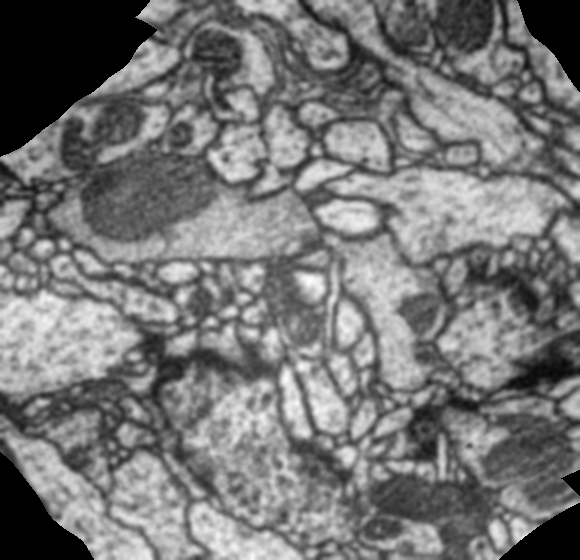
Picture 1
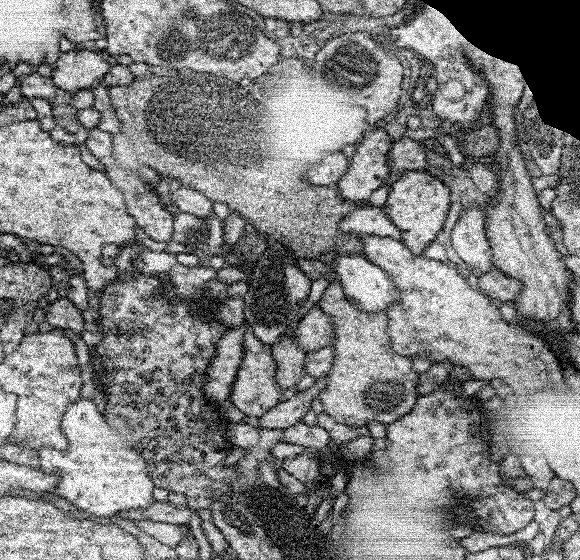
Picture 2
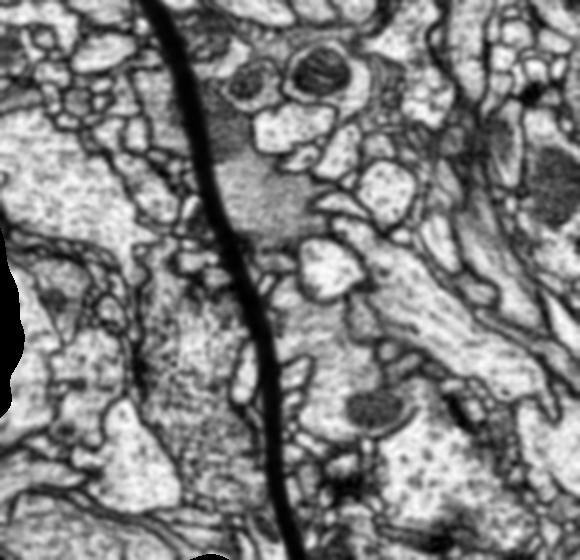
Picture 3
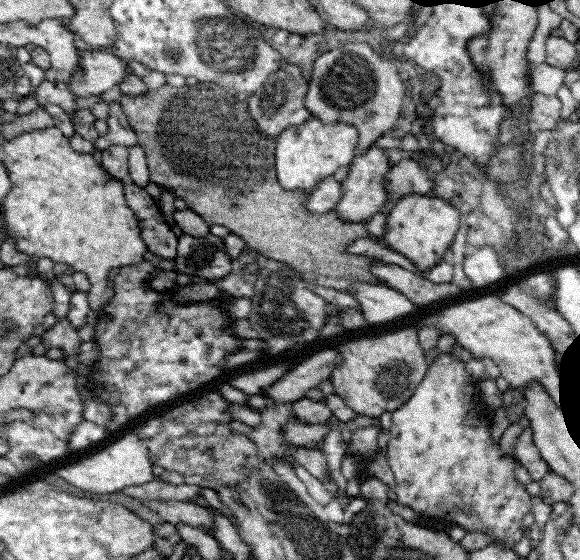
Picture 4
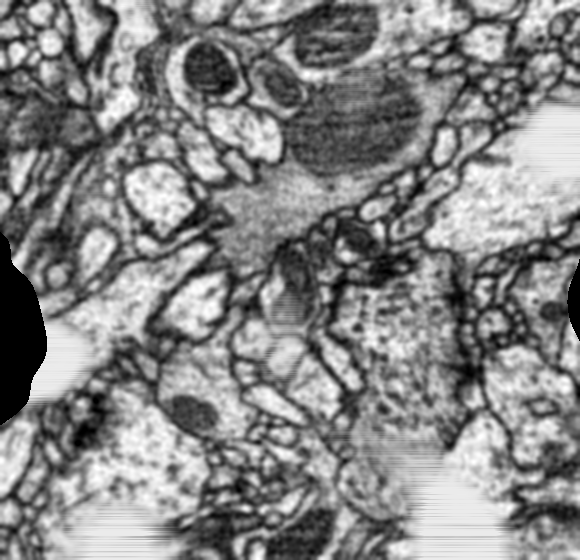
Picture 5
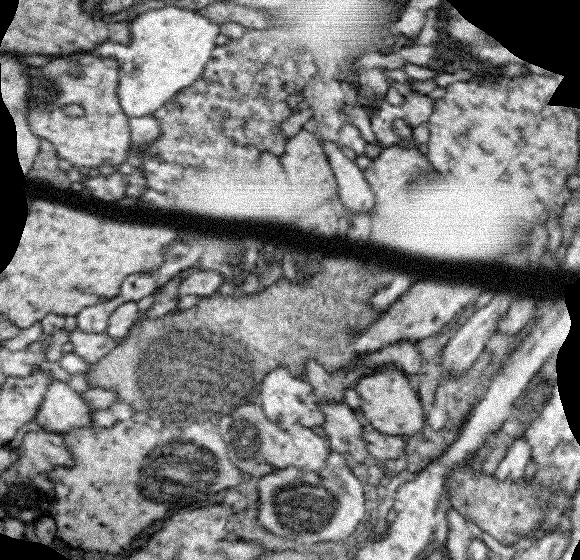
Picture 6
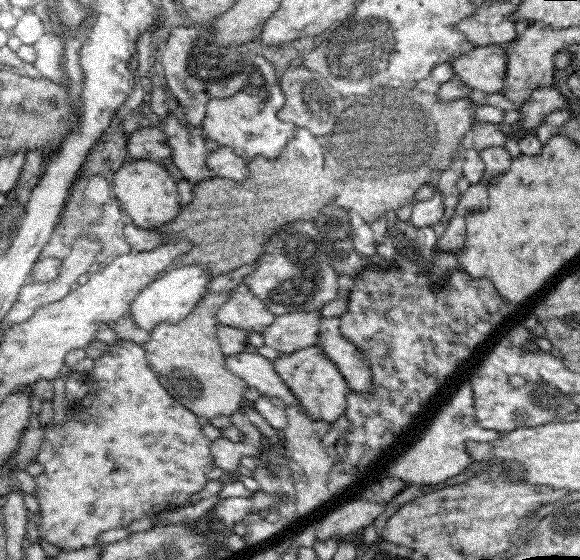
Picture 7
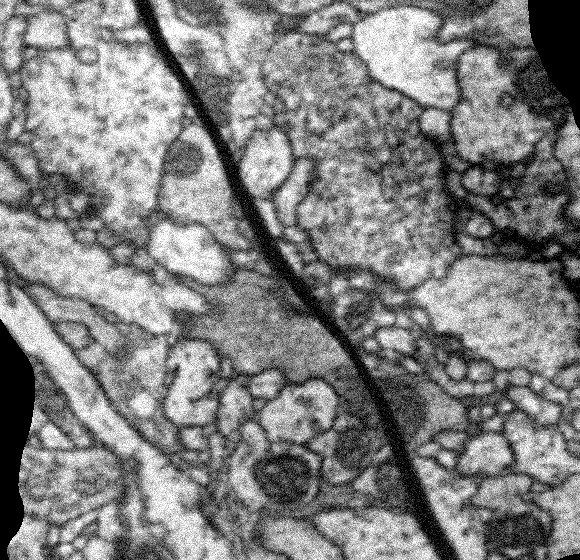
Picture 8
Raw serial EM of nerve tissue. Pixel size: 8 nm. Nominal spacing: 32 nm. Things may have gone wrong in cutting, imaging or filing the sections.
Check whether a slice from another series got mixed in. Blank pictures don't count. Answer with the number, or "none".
none

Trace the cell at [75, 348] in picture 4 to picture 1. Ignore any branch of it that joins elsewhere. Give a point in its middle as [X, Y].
[129, 435]

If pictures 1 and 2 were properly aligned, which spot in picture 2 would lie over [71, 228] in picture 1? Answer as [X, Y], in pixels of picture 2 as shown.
[123, 115]

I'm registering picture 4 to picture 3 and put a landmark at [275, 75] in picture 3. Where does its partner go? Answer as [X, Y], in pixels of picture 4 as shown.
[300, 85]

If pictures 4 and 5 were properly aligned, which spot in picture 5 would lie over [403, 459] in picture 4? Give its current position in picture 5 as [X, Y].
[190, 473]

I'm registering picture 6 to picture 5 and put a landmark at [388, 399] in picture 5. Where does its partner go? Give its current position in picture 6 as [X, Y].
[235, 137]

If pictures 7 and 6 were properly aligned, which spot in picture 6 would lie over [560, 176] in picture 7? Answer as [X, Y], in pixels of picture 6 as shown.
[38, 290]

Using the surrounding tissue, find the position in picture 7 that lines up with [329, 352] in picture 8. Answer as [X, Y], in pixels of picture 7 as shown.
[298, 178]

